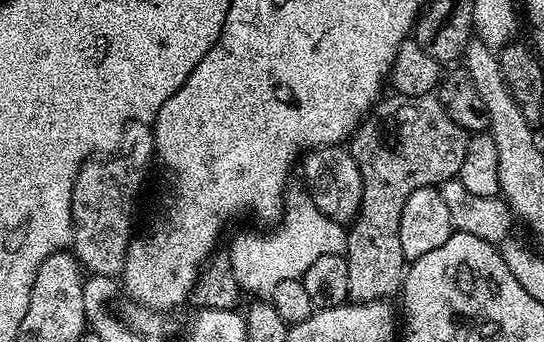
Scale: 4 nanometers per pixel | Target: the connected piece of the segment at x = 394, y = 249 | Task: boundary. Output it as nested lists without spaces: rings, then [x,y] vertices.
[[[390,95],[390,100],[382,99],[373,111],[361,121],[351,139],[347,150],[353,156],[355,166],[363,182],[363,198],[361,209],[357,212],[347,232],[345,251],[347,262],[347,286],[349,300],[358,304],[366,304],[372,300],[385,300],[402,291],[407,271],[407,261],[403,254],[403,245],[399,243],[399,218],[403,218],[403,205],[415,190],[432,188],[457,179],[459,166],[463,166],[463,154],[467,154],[467,142],[470,133],[464,132],[455,122],[451,122],[451,114],[437,99],[436,95],[402,96]]]

